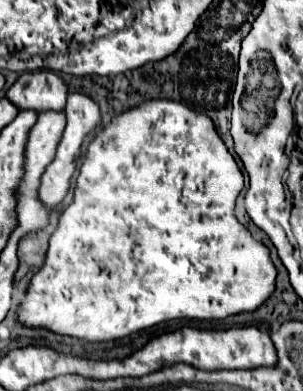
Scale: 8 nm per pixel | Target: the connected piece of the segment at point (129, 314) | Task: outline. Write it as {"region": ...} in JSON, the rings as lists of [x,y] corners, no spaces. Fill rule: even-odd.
{"region":[[[157,98],[157,100],[145,100],[145,102],[113,116],[113,120],[101,132],[97,132],[97,136],[87,146],[85,160],[77,174],[73,202],[63,210],[59,224],[49,238],[49,250],[47,250],[43,266],[29,280],[27,294],[17,312],[17,322],[27,328],[45,328],[59,336],[79,338],[85,342],[111,342],[111,340],[125,338],[133,332],[151,328],[155,324],[169,322],[169,320],[179,320],[179,318],[221,320],[221,318],[241,314],[241,312],[255,312],[275,292],[277,270],[271,262],[267,246],[261,244],[259,240],[255,240],[251,236],[251,232],[243,224],[239,224],[239,220],[233,214],[235,198],[239,196],[241,190],[243,190],[243,174],[241,174],[235,158],[225,148],[223,140],[217,134],[213,120],[207,114],[195,112],[175,100],[159,100]],[[59,300],[61,300],[61,318],[65,318],[67,324],[55,324],[59,310],[49,308],[49,306],[57,306]]]}

